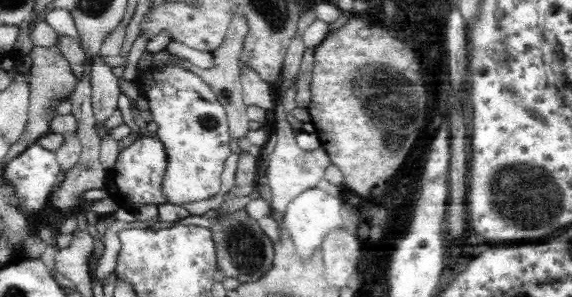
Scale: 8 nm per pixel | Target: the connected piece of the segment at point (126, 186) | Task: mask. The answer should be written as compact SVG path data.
M140 137L127 150L119 153L117 162L110 170L108 192L115 202L123 208L134 209L139 204L166 203L161 193L162 178L166 168L164 147L156 137Z

